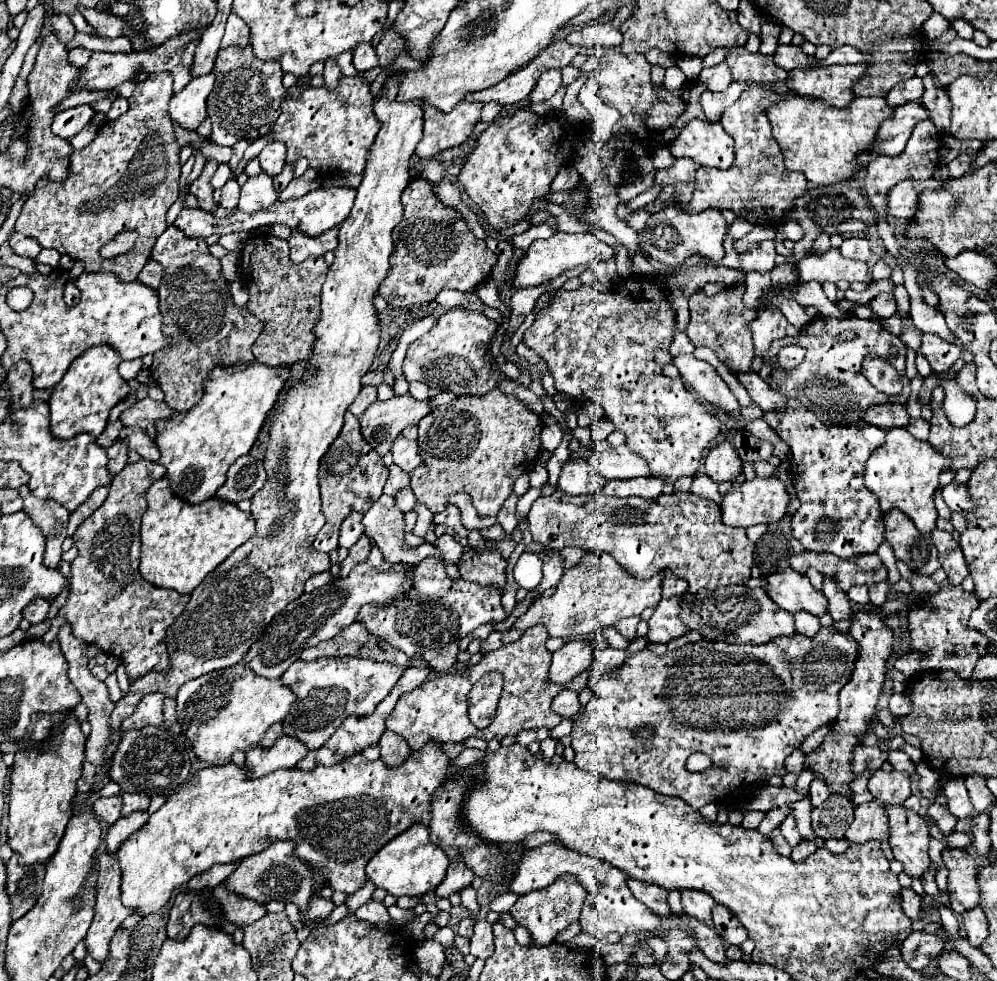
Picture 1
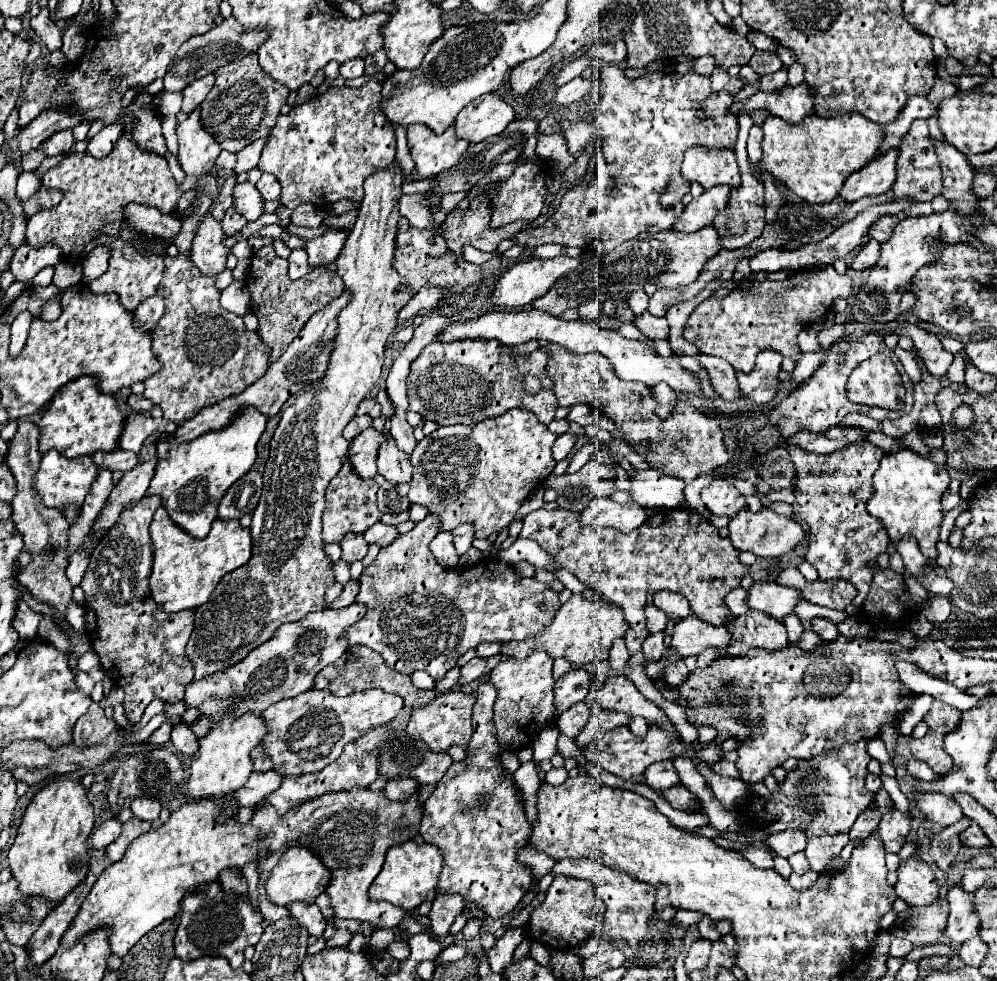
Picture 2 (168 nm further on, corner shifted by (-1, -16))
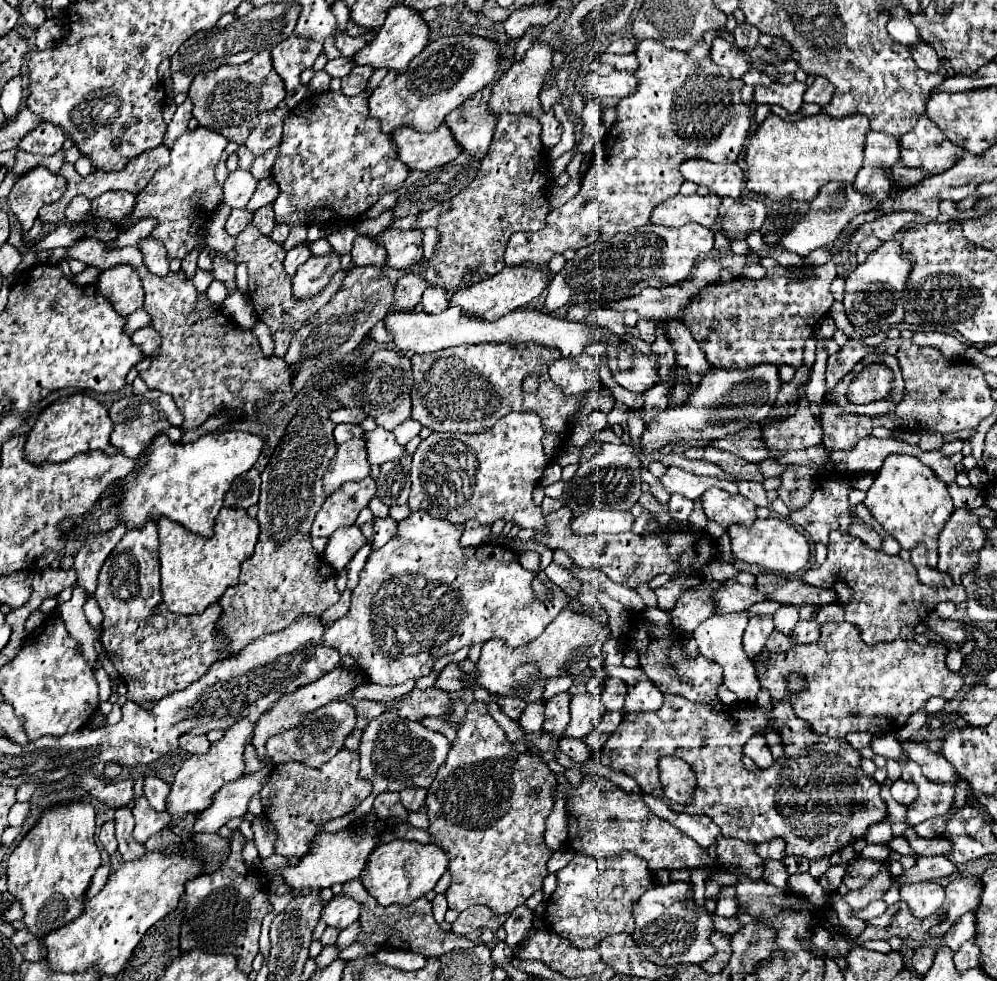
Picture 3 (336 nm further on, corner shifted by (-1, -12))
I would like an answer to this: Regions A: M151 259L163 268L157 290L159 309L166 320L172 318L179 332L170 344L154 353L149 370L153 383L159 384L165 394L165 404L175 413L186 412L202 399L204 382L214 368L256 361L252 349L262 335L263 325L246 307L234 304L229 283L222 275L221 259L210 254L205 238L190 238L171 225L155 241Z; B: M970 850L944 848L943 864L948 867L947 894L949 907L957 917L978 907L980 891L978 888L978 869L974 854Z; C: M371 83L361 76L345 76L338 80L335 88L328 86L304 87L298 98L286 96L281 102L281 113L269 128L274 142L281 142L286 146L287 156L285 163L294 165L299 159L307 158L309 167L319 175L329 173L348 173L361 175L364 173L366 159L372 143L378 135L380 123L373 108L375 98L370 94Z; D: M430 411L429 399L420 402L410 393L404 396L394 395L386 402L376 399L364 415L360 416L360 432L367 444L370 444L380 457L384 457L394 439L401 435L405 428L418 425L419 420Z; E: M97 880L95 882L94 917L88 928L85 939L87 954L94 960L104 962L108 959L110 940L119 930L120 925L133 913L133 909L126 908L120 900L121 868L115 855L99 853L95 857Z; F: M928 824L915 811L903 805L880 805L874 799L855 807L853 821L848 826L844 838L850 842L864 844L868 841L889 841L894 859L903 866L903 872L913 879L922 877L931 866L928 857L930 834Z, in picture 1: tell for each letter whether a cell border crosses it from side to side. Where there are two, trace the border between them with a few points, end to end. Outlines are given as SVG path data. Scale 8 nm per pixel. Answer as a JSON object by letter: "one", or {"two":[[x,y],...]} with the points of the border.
{"A":"one","B":"one","C":"one","D":"one","E":"one","F":{"two":[[885,805],[888,816],[889,840]]}}

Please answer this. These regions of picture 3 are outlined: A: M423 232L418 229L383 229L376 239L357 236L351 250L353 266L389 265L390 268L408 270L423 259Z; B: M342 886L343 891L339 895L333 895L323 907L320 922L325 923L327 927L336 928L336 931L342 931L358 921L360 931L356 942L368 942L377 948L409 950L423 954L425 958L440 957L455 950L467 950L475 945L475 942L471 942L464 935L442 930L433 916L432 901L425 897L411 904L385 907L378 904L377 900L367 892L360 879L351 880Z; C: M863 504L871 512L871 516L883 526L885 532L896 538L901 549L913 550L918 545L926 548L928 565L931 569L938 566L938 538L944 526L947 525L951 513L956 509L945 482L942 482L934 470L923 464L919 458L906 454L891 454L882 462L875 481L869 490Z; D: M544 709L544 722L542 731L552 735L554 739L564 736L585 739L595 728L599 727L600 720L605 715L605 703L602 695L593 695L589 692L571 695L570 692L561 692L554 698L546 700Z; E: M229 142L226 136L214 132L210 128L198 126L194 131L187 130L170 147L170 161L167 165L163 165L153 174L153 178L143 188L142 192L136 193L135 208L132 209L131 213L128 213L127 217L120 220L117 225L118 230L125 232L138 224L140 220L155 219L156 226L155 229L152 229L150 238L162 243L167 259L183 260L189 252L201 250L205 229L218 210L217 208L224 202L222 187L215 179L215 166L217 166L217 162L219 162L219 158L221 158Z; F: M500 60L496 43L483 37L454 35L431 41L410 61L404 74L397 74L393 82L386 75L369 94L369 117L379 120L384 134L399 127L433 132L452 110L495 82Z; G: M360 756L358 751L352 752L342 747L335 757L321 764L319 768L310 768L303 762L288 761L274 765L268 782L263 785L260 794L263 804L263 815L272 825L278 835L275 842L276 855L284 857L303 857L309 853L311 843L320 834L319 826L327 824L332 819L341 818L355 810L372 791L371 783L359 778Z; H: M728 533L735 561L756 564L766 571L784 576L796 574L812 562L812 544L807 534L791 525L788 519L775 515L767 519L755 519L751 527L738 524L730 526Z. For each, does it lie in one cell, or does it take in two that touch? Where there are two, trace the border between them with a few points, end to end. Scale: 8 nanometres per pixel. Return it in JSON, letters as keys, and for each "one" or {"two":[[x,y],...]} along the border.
{"A":{"two":[[374,239],[383,248],[386,264]]},"B":{"two":[[340,894],[347,895],[358,903],[360,909],[358,920]]},"C":"one","D":{"two":[[572,695],[569,703],[570,717],[564,730],[564,735]]},"E":"one","F":"one","G":"one","H":"one"}

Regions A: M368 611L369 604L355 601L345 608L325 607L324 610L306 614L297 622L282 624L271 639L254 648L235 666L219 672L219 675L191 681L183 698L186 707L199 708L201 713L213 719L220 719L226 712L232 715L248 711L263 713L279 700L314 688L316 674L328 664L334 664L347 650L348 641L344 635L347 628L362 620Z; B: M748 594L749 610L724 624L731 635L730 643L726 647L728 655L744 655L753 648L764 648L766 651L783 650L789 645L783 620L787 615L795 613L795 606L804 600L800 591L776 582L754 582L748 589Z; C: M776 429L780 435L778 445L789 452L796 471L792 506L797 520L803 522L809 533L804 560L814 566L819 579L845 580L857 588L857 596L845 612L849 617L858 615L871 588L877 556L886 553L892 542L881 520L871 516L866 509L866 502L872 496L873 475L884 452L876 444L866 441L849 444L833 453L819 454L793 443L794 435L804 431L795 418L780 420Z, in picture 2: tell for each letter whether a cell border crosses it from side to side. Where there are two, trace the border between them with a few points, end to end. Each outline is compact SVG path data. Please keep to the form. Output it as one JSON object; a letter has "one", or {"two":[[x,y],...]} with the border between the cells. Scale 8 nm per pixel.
{"A":"one","B":{"two":[[749,609],[762,611],[782,623]]},"C":"one"}

